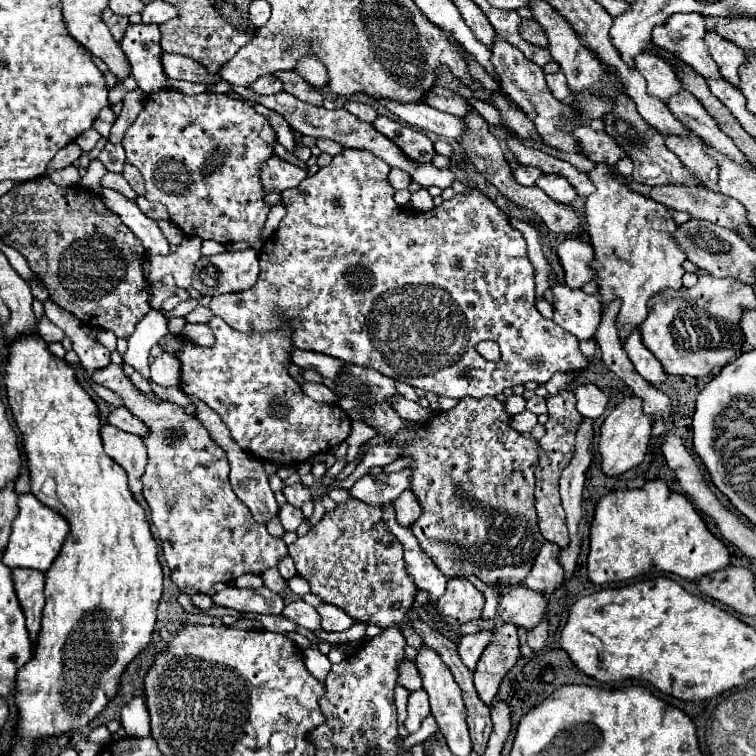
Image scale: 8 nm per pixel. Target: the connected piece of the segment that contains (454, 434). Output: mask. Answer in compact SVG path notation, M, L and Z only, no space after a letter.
M345 396L339 400L345 412L359 412L361 420L375 428L379 436L391 434L385 442L401 444L403 452L399 458L411 458L411 490L419 498L421 516L411 526L423 552L435 562L435 566L447 576L477 576L487 586L495 584L519 584L531 570L543 536L539 532L539 516L535 512L535 468L539 466L541 448L537 440L525 438L511 426L511 416L505 404L497 398L463 398L447 412L433 414L427 422L403 420L389 402L361 404L355 398Z

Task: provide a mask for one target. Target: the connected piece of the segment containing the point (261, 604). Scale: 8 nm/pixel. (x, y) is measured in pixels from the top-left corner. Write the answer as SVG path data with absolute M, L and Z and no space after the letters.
M231 586L213 594L213 602L219 606L235 608L239 612L255 614L281 614L285 608L285 600L265 586L259 590L239 590Z

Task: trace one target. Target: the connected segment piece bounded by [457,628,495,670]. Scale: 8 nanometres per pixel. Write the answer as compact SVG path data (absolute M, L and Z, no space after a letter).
M487 628L487 630L481 630L477 634L467 634L459 640L459 656L463 660L463 664L469 668L469 670L475 670L475 664L479 662L479 656L483 654L483 648L487 648L487 642L493 640L493 632L495 628Z

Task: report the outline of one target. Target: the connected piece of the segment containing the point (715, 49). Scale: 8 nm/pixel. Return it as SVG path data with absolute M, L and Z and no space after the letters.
M709 30L703 40L709 48L711 58L717 62L723 80L731 82L733 86L739 84L739 66L745 62L745 52L729 40L721 40L721 36L713 30Z

